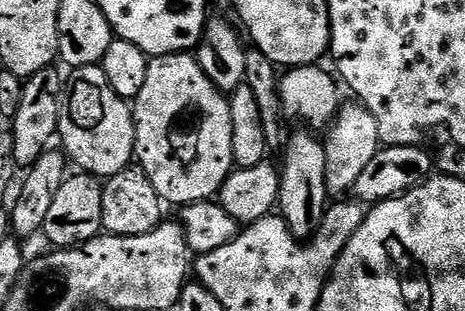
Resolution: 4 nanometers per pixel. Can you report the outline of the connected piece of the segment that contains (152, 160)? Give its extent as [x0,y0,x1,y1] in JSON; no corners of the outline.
[133,52,233,206]

